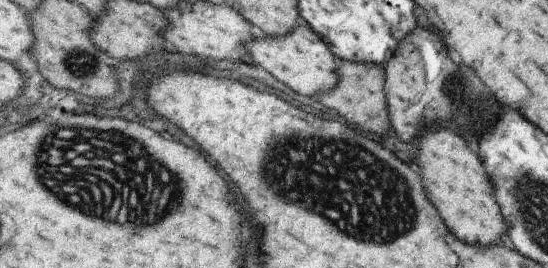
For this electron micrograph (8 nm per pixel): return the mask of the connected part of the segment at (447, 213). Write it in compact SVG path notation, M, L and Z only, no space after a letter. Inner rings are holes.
M434 130L418 140L418 168L424 192L436 206L448 230L466 244L488 246L496 244L506 232L492 186L484 174L480 158L468 150L464 140L450 130Z

